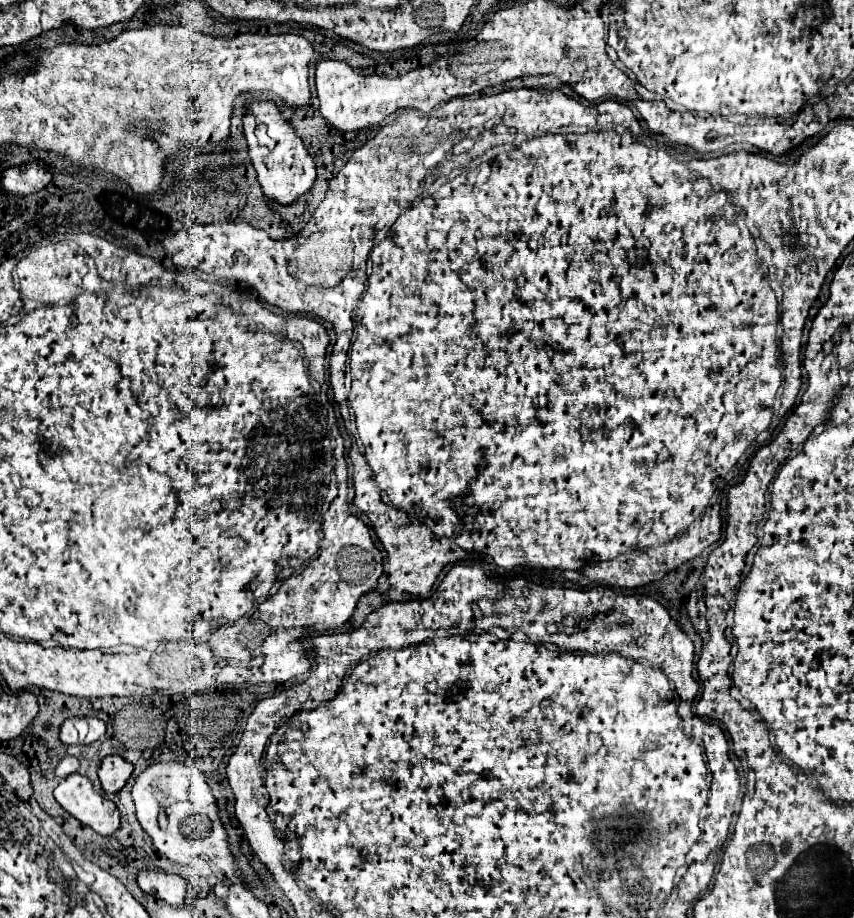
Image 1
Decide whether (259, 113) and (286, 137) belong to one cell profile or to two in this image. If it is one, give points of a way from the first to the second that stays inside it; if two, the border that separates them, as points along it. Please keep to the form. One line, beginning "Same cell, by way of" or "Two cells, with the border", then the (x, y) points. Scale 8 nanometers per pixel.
Same cell, by way of (273, 126)

